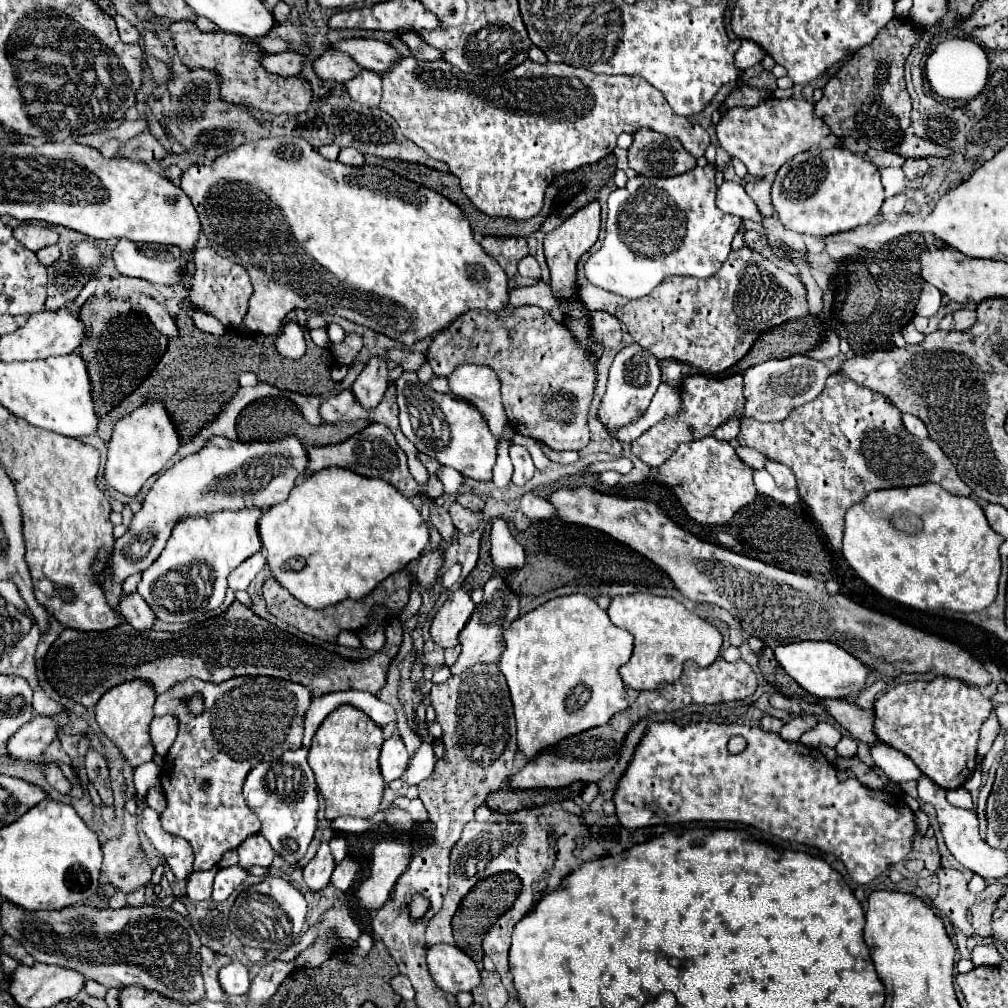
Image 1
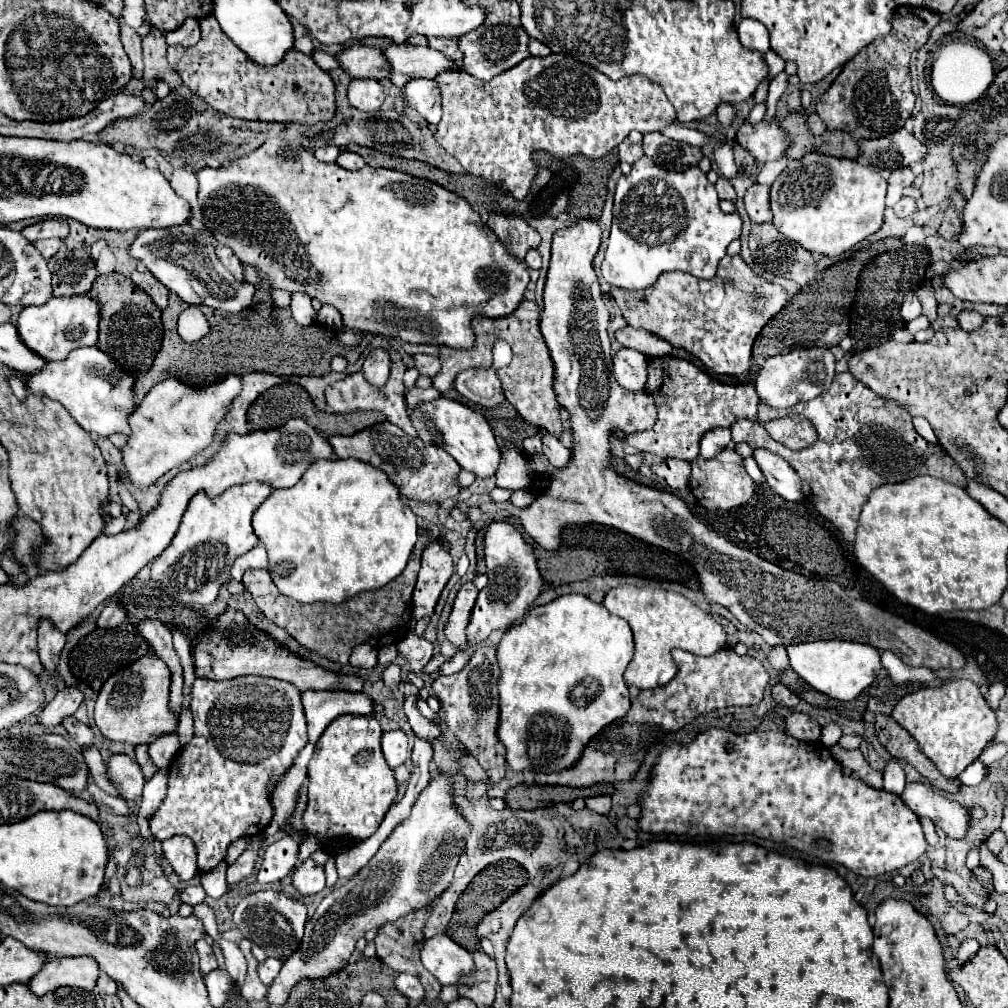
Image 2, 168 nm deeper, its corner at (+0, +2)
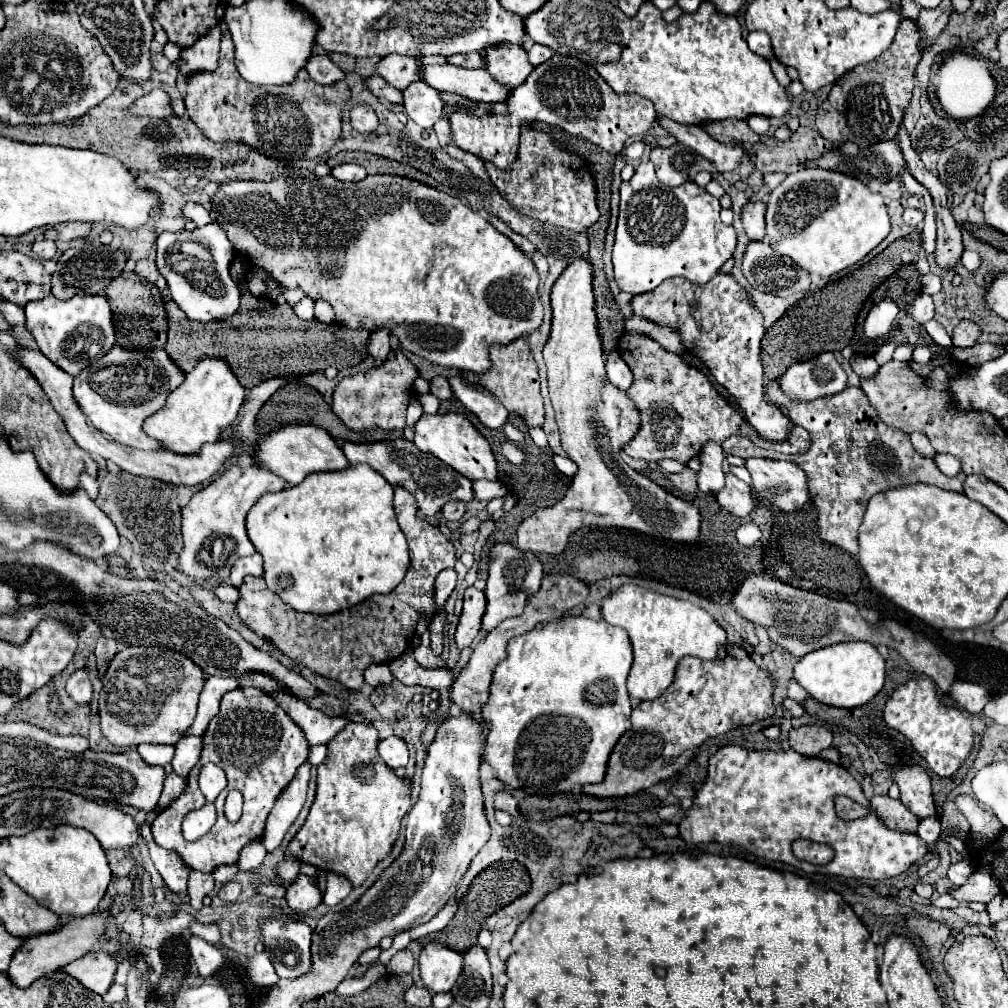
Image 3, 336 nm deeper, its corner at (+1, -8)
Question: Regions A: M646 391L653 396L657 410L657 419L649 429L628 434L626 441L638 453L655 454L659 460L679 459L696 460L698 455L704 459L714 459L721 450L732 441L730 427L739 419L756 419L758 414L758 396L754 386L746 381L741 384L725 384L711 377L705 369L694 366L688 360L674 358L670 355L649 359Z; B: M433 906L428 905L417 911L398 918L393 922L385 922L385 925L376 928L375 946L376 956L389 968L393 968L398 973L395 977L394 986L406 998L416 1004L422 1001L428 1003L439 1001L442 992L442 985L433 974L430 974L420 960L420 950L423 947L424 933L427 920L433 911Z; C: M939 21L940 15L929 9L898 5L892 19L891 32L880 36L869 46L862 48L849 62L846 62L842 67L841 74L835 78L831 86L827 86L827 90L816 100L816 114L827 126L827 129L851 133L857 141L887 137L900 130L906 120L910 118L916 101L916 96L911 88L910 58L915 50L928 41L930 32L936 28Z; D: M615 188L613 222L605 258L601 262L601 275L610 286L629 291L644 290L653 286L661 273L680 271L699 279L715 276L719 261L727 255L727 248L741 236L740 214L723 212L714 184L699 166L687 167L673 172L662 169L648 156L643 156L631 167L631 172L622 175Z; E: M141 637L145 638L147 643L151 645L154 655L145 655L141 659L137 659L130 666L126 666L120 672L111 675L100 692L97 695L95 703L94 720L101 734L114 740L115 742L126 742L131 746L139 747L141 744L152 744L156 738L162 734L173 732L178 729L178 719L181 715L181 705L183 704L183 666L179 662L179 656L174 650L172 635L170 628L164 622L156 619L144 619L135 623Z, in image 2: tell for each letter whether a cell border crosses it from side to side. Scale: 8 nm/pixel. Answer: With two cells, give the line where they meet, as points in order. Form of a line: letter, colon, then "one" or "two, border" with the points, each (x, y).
A: two, border (729, 428), (720, 426), (709, 429), (700, 438), (700, 454)
B: two, border (398, 973), (405, 972), (414, 975), (420, 981), (423, 987), (424, 1000)
C: one
D: one
E: two, border (154, 655), (157, 655), (164, 662), (170, 674), (168, 705), (170, 712), (176, 718)

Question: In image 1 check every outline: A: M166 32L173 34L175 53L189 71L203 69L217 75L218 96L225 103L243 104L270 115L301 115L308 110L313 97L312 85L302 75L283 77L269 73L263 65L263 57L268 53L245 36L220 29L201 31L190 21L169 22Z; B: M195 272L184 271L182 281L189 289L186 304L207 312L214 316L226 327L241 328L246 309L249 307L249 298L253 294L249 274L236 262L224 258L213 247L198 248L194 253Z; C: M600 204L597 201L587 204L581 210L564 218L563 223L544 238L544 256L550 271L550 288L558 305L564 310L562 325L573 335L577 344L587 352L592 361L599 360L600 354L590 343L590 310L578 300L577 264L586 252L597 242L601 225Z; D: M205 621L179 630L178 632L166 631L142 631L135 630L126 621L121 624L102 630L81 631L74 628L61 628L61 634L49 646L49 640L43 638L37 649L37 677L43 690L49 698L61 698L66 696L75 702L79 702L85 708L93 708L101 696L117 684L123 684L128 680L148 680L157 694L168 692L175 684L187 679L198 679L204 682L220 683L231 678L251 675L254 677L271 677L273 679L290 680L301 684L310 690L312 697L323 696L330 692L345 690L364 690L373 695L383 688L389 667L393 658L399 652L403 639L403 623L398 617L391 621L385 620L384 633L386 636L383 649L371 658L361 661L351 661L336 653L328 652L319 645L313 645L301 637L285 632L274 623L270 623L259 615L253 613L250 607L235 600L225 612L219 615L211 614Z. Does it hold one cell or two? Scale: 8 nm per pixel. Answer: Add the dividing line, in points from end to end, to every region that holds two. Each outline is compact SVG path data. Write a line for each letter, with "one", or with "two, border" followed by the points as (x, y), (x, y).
A: one
B: one
C: one
D: one

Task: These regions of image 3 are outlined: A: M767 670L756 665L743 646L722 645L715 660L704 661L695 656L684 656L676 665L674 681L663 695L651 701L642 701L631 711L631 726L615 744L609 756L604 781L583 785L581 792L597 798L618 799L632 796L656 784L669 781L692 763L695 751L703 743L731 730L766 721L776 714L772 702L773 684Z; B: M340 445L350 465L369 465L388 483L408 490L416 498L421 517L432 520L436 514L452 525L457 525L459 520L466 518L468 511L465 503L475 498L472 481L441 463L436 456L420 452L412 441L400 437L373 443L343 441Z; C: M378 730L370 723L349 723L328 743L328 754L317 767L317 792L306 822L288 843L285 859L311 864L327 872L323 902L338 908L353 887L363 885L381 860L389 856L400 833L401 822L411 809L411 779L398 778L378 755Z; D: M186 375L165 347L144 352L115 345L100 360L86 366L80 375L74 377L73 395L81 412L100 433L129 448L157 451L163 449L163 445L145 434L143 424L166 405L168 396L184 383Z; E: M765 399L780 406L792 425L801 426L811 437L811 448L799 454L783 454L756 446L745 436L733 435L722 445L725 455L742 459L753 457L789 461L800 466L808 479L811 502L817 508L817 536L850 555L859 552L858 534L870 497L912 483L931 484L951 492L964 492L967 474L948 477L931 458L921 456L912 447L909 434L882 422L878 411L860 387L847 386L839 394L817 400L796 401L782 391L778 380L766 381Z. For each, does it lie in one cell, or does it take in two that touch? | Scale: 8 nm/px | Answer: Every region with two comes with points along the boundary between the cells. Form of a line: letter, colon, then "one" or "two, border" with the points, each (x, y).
A: one
B: two, border (465, 502), (459, 499), (450, 499), (440, 509), (440, 515)
C: two, border (327, 873), (334, 872), (343, 875), (353, 886)
D: one
E: one

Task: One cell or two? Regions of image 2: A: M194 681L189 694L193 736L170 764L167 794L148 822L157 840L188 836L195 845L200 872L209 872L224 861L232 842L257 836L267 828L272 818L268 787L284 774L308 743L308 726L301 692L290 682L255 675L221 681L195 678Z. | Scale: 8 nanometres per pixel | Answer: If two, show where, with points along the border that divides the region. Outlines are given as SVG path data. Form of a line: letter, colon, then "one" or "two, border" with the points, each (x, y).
A: one

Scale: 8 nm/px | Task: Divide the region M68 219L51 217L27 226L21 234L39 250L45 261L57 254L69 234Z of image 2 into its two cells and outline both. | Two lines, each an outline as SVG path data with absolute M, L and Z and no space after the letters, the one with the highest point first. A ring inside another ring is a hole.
M51 217L27 226L21 234L29 242L37 242L37 240L57 238L64 240L69 234L70 226L68 219Z
M57 238L37 240L37 242L33 243L33 246L39 250L45 261L49 261L50 258L55 256L63 245L63 240Z

